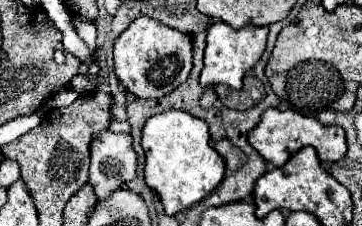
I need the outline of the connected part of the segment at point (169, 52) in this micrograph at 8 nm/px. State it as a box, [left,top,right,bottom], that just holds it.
[114,17,192,99]

